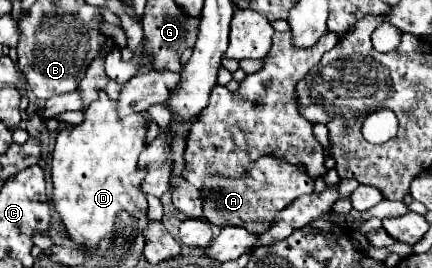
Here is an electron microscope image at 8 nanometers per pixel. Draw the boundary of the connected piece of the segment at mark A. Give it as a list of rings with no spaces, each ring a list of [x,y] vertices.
[[[261,156],[253,166],[249,166],[249,178],[229,180],[229,178],[205,178],[203,186],[213,186],[213,190],[201,190],[205,220],[217,226],[243,226],[253,234],[269,230],[271,218],[289,206],[297,196],[313,192],[313,180],[305,174],[301,166],[293,166],[275,156]]]

